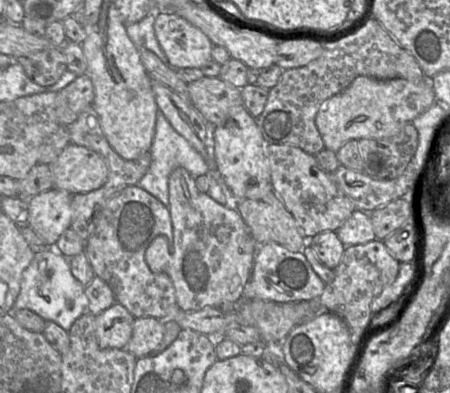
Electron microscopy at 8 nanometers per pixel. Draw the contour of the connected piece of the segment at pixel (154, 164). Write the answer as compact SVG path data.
M159 111L156 116L155 135L149 150L151 163L138 185L169 208L169 176L178 167L186 169L194 178L209 173L209 164L196 149L181 136Z

